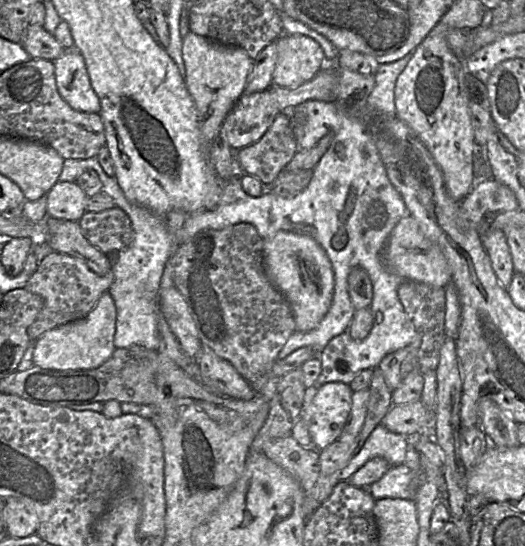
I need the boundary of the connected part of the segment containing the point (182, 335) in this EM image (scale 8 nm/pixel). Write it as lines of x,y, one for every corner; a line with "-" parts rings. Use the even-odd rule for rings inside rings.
171,258
161,281
159,309
186,355
197,359
202,344
189,307
173,284

